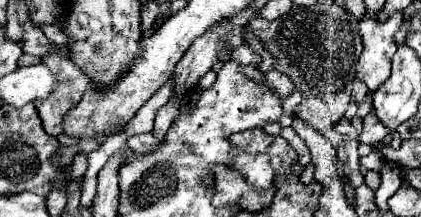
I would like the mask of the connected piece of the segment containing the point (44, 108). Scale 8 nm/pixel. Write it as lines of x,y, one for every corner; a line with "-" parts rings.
57,49
45,53
41,63
47,65
49,71
57,77
57,89
47,99
35,101
35,107
43,121
43,129
57,137
63,133
63,117
81,101
83,93
89,89
89,77

